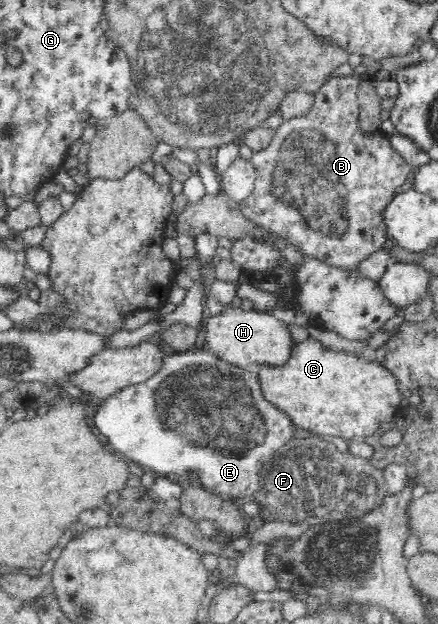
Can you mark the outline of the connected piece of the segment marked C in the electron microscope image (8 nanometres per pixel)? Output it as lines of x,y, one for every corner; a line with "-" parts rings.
310,337
304,341
293,342
286,363
279,366
264,364
258,374
266,400
286,412
296,427
346,441
368,437
380,427
380,423
389,421
398,411
398,405
404,403
398,378
385,365
378,363
376,359
372,361
360,359
353,352
344,350
336,352

